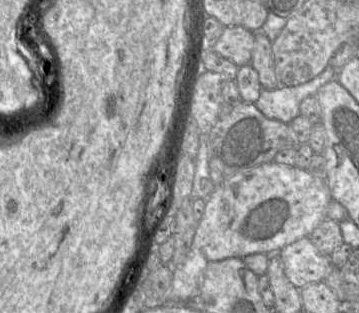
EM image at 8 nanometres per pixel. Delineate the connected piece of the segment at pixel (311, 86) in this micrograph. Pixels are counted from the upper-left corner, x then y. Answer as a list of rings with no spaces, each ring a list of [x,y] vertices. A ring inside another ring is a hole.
[[[330,64],[314,79],[297,85],[279,85],[274,89],[262,89],[255,102],[258,110],[267,118],[290,123],[300,115],[299,106],[303,99],[313,96],[326,83],[335,79],[337,70]]]

